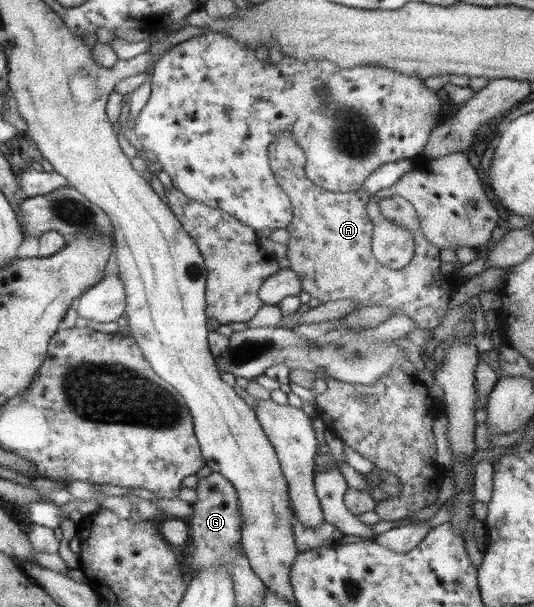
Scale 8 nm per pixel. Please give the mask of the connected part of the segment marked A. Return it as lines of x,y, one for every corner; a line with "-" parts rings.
290,131
278,133
274,137
274,141
268,145
268,155
274,177
280,187
284,189
286,195
290,197
293,205
293,220
286,227
286,230
290,232
287,258
290,262
289,268
300,276
300,282
302,282
301,291
310,294
310,296
320,300
322,303
353,299
357,303
357,309
354,310
353,315
363,307
387,306
392,310
391,317
400,314
410,317
416,323
417,327
415,329
434,330
439,327
444,315
446,315
448,304
460,283
458,283
454,272
448,277
442,275
442,271
440,271
442,265
441,250
424,237
424,233
420,231
420,225
418,225
419,217
414,215
410,219
412,227
408,227
414,237
415,251
413,252
413,258
406,268
390,269
390,267
382,265
374,257
371,250
374,224
366,211
366,206
368,206
371,198
370,193
366,193
364,189
356,190
355,192
338,193
318,187
306,176
305,153
302,151
302,147
296,143
296,139
294,139
294,135

